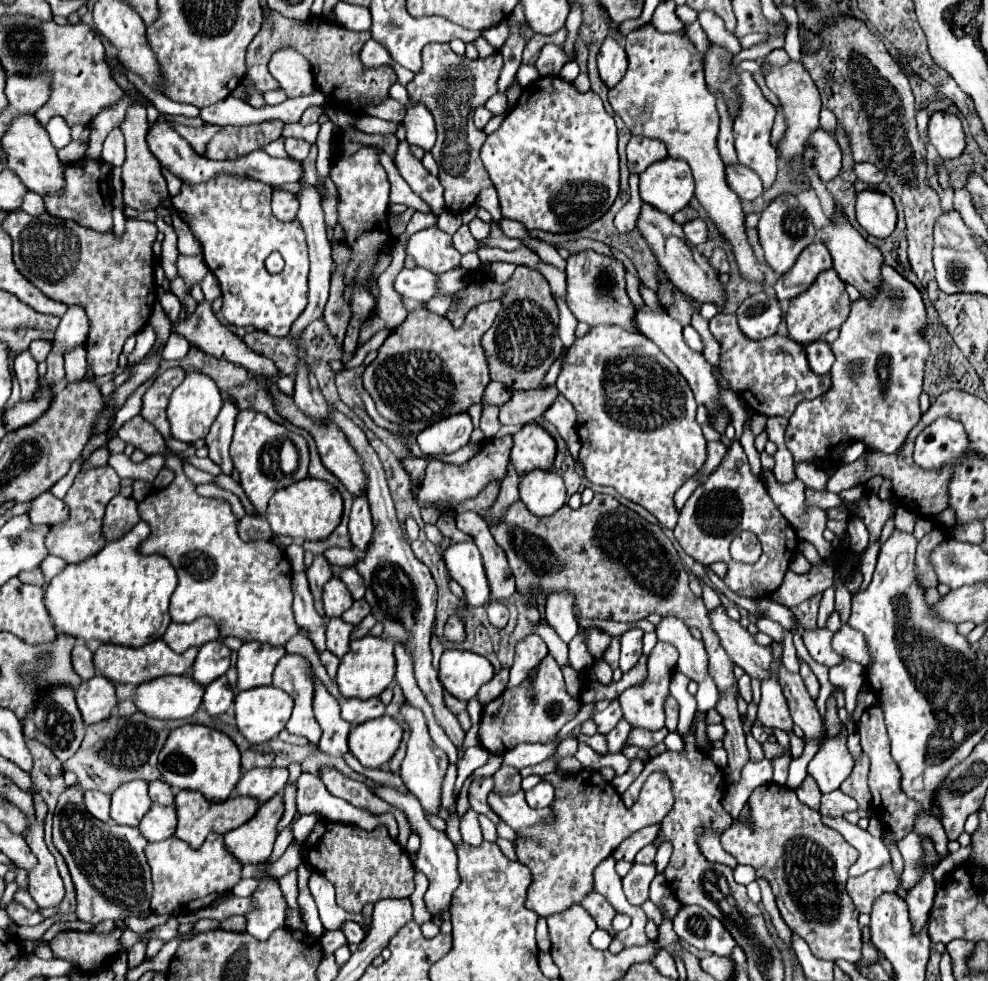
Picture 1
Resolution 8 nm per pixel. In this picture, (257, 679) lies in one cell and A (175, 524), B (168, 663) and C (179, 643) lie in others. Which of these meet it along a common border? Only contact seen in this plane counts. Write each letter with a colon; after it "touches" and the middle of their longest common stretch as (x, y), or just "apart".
A: touches (264, 642)
B: apart
C: apart

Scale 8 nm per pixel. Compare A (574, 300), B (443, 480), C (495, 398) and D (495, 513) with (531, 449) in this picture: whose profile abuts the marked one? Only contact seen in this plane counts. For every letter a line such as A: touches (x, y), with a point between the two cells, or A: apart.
A: apart
B: touches (511, 448)
C: apart
D: touches (514, 468)

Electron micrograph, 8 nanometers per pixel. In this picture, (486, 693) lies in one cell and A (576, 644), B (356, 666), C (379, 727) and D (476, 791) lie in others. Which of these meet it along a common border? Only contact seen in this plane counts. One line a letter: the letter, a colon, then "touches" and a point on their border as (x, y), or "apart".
A: apart
B: apart
C: apart
D: apart

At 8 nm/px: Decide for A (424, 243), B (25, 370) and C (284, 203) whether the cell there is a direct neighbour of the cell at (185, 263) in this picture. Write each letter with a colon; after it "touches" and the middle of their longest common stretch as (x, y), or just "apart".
A: apart
B: apart
C: apart

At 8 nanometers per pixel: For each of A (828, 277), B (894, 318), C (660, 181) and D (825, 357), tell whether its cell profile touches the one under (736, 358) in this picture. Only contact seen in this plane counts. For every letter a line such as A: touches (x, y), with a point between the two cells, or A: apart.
A: touches (795, 341)
B: touches (815, 397)
C: apart
D: touches (810, 366)

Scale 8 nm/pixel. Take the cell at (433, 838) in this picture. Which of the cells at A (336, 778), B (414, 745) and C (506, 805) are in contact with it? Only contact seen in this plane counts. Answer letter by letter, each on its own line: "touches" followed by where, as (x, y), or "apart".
A: touches (379, 797)
B: touches (418, 800)
C: apart

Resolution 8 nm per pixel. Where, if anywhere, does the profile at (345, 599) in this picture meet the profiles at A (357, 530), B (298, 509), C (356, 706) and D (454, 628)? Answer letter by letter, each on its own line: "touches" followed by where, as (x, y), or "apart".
A: apart
B: apart
C: apart
D: apart

